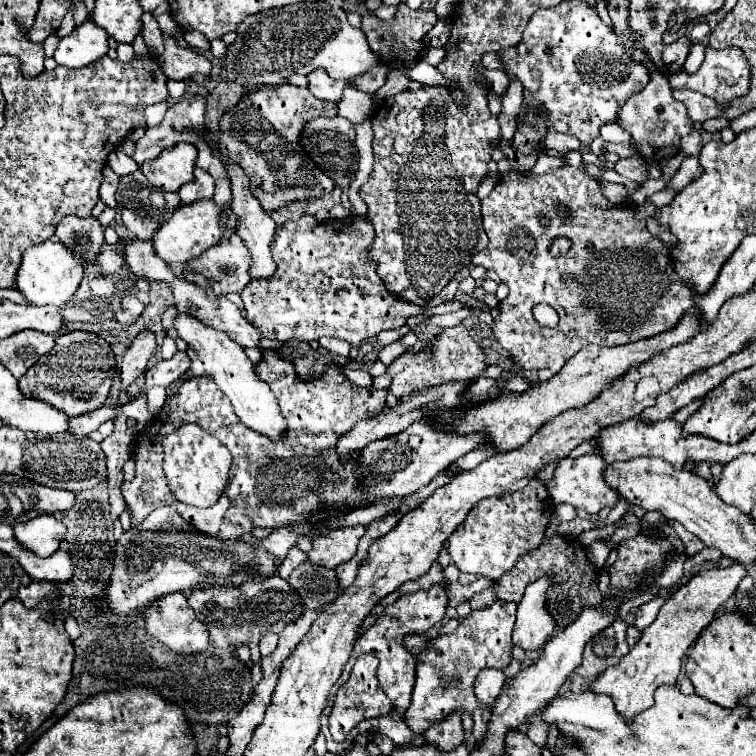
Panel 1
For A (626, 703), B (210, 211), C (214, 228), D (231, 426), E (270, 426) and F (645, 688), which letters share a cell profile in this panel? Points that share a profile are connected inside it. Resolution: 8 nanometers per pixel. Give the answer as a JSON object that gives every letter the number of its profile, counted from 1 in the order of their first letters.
{"A":1,"B":2,"C":2,"D":3,"E":4,"F":1}

